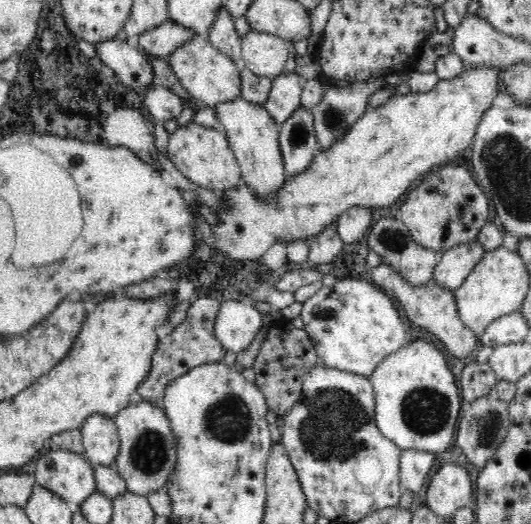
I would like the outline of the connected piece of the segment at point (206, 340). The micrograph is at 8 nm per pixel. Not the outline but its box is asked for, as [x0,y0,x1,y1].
[137,293,226,403]

